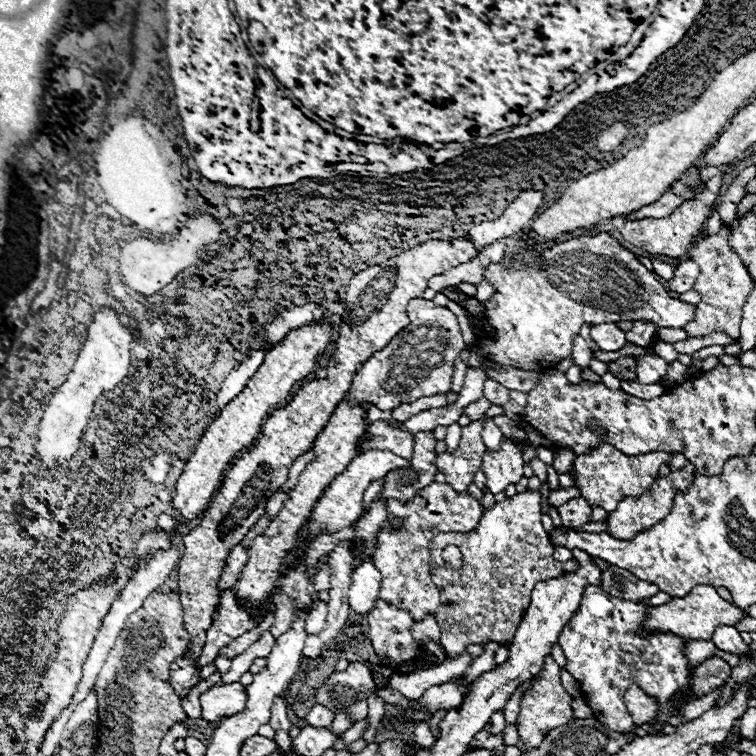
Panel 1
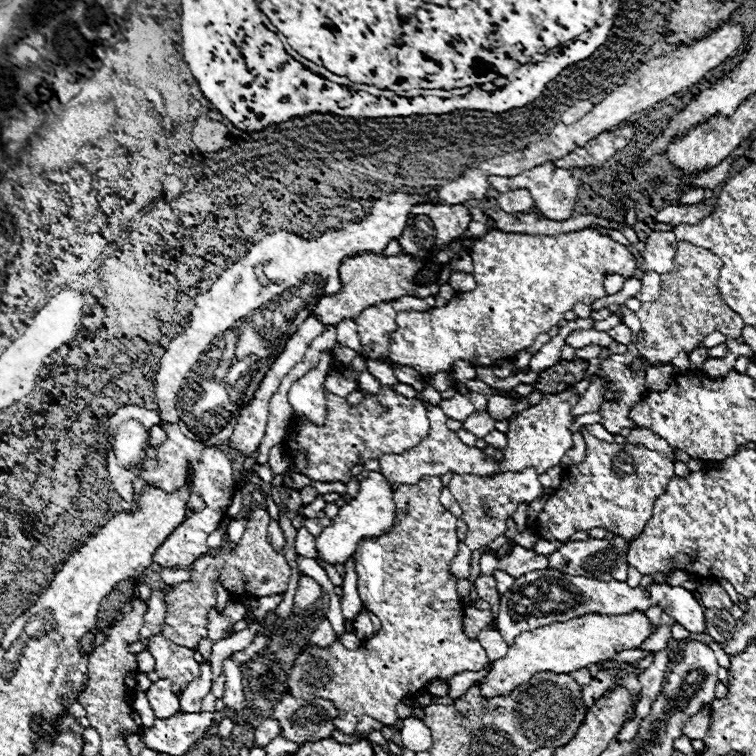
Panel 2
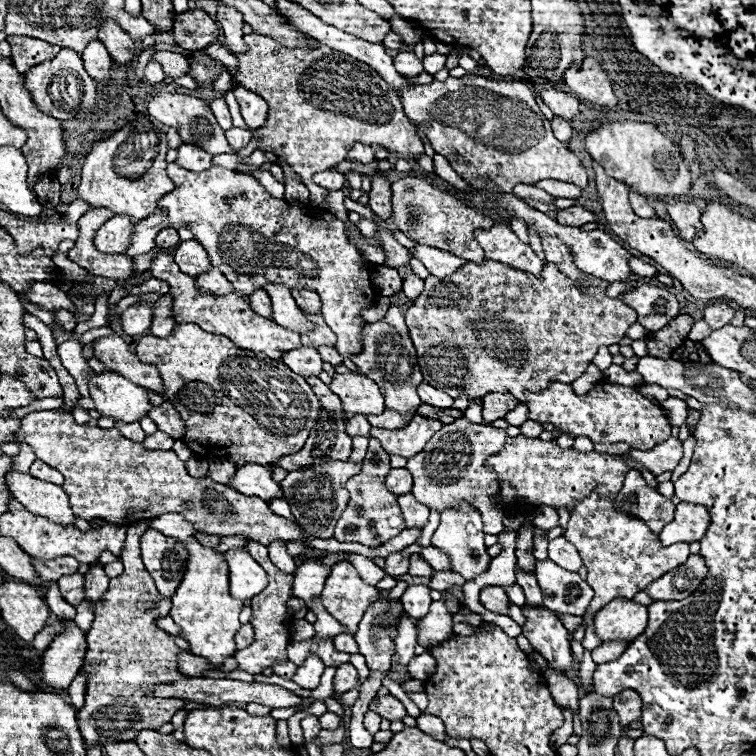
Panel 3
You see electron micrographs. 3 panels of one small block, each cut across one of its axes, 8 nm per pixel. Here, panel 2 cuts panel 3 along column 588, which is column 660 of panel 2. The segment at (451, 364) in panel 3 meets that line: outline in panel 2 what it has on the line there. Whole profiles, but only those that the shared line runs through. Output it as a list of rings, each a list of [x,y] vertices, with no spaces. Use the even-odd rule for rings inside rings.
[[[678,242],[674,268],[660,276],[660,296],[654,304],[642,304],[636,316],[642,322],[638,352],[652,364],[670,364],[680,352],[692,352],[708,334],[722,332],[726,338],[740,338],[744,322],[724,302],[718,290],[722,260],[690,242]]]

